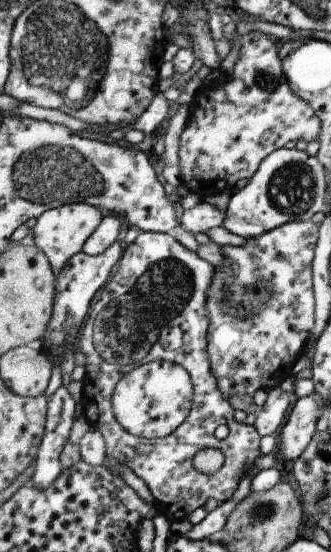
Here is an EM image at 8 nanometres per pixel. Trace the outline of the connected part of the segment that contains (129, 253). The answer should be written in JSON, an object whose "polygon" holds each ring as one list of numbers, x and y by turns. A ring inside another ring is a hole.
{"polygon":[[140,231,137,238,126,246,118,270,108,280,108,284,103,286,99,300,92,304,77,342,87,362,84,366,86,375,82,381,82,398,79,401,83,406,83,414,93,429,103,433,107,456,120,464,125,464,135,475,142,478,154,498,156,512,164,515,169,522,187,520,191,512,195,512,201,506,204,507,210,498,216,498,220,504,227,502,235,494,239,480,262,454,260,449,262,436,257,427,235,420,232,402,220,391,218,380,212,373,208,353,210,325,208,290,215,273,216,267,212,263,202,259,195,251,185,248,171,234],[153,361,171,361,180,364,188,372,194,383,194,405,190,415,169,436,146,439,125,430,112,408,112,396,116,386,126,374,141,364],[219,424,229,428,229,434,223,440,215,436],[205,447,218,448,226,456,221,470,213,476,205,476,194,465,195,455]]}

